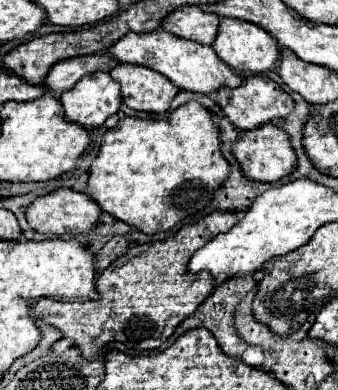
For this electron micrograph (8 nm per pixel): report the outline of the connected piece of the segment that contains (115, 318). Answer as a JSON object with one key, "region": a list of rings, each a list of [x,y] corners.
{"region":[[[213,211],[193,225],[183,225],[173,236],[152,243],[147,251],[135,255],[125,265],[111,263],[101,275],[97,275],[95,287],[99,299],[75,303],[39,299],[33,305],[33,313],[37,319],[61,329],[63,337],[71,339],[89,361],[93,361],[109,341],[137,339],[143,351],[157,349],[215,287],[213,279],[199,279],[199,275],[185,271],[191,255],[207,245],[217,233],[229,231],[235,223],[235,213]]]}

